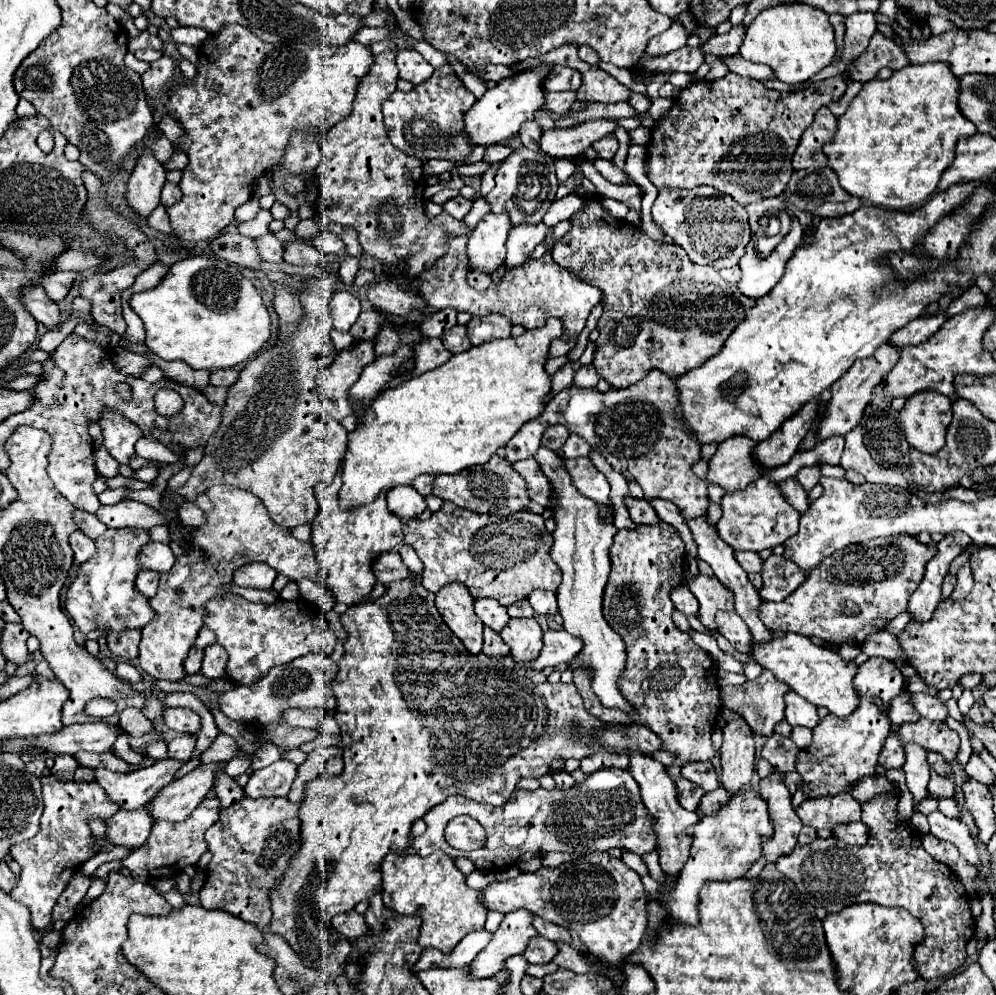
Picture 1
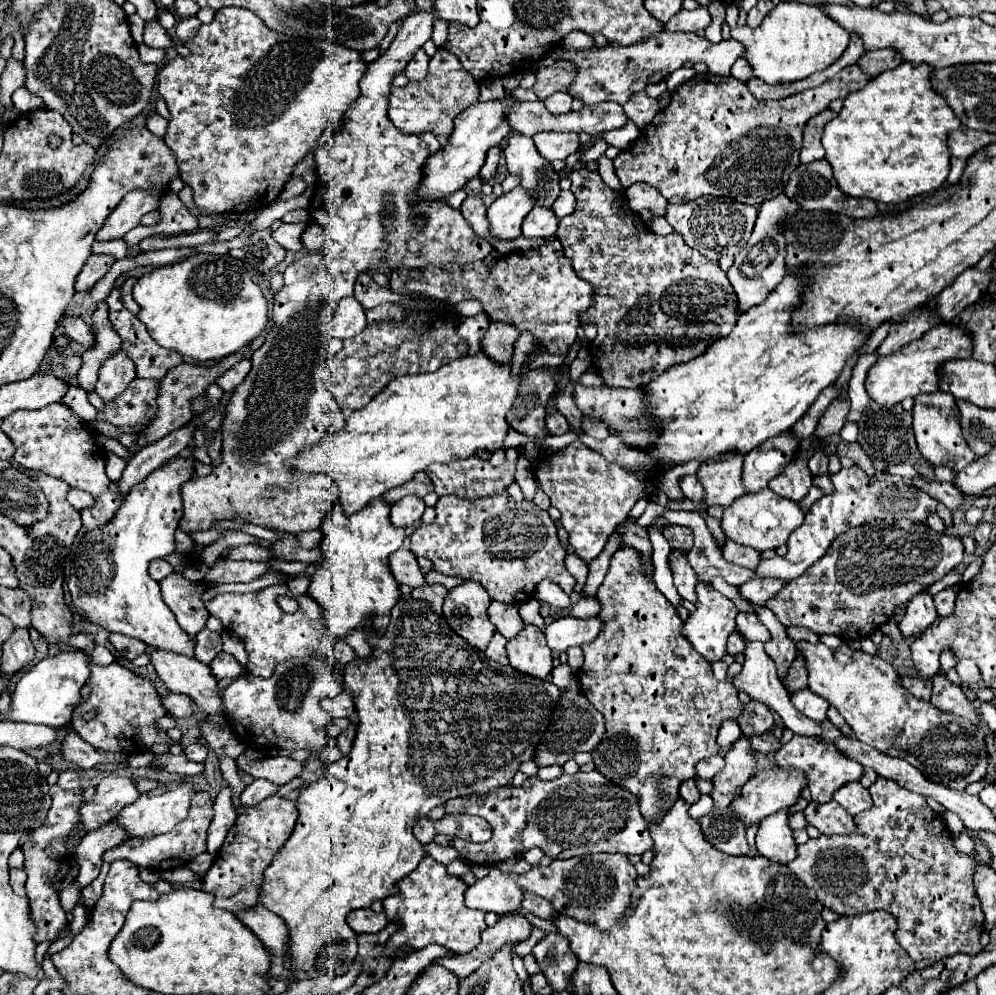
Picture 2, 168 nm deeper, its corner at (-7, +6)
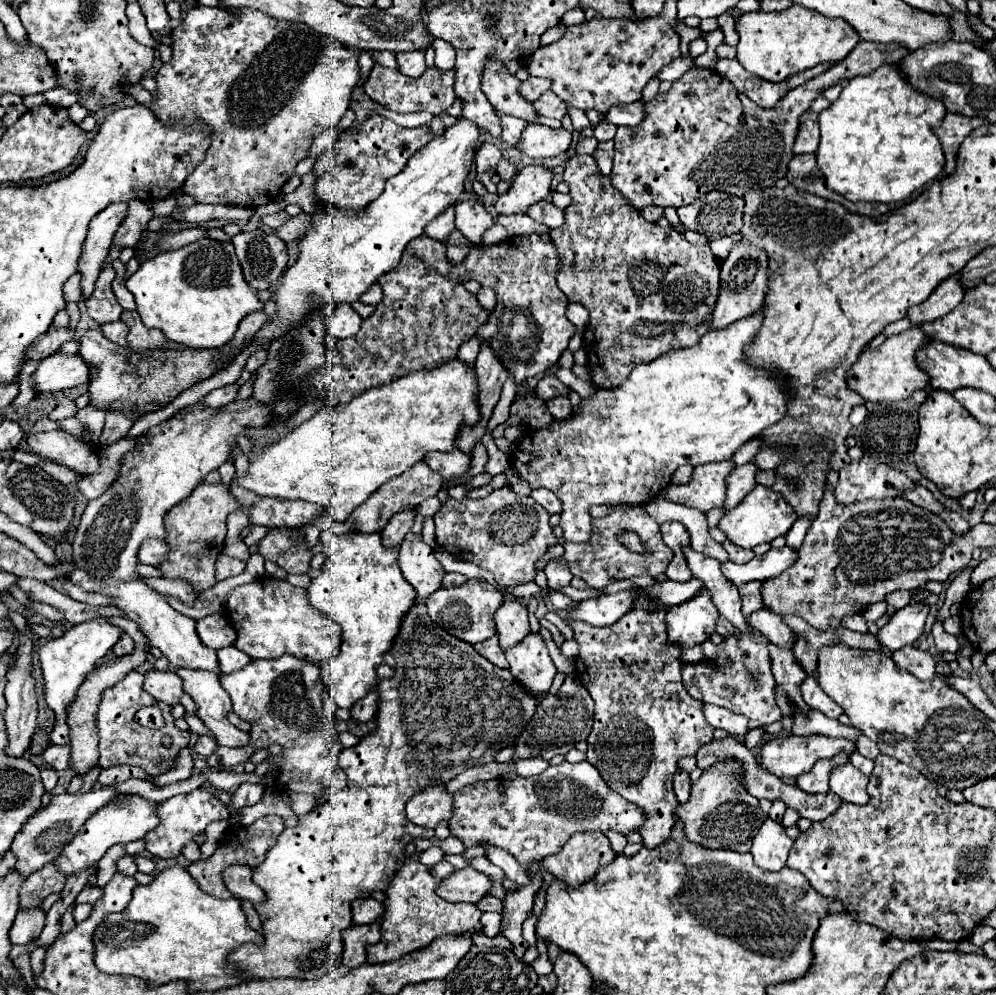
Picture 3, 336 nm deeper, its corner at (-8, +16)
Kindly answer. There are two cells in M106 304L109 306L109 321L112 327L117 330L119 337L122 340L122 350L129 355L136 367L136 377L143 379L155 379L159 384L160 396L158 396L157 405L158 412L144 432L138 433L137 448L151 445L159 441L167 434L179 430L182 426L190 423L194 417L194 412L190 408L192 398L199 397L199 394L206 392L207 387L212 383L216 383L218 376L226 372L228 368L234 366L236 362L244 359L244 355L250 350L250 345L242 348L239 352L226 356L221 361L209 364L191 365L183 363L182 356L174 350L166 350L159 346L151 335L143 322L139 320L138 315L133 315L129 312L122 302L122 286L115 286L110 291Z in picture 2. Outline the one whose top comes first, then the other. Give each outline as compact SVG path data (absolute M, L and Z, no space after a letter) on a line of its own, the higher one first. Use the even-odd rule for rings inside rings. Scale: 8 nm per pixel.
M115 286L110 291L108 298L106 298L106 304L109 306L109 321L112 327L117 330L119 337L122 340L122 350L129 355L129 358L133 360L136 367L136 377L143 379L155 379L157 383L163 379L165 373L167 373L170 368L178 366L178 364L183 363L182 356L174 350L166 350L165 348L159 346L151 335L143 322L139 320L138 315L133 315L129 312L122 302L122 286Z
M250 345L242 348L239 352L226 356L221 361L209 364L191 365L189 363L181 363L165 373L163 379L159 383L160 396L158 396L157 405L158 412L151 423L144 432L138 433L138 441L136 442L137 448L151 445L156 441L159 441L167 434L179 430L182 426L186 426L190 423L194 417L194 412L190 408L190 401L192 398L199 397L199 394L206 392L207 387L210 387L212 383L216 383L218 376L221 376L223 372L226 372L228 368L234 366L236 362L244 359L244 355L250 350Z

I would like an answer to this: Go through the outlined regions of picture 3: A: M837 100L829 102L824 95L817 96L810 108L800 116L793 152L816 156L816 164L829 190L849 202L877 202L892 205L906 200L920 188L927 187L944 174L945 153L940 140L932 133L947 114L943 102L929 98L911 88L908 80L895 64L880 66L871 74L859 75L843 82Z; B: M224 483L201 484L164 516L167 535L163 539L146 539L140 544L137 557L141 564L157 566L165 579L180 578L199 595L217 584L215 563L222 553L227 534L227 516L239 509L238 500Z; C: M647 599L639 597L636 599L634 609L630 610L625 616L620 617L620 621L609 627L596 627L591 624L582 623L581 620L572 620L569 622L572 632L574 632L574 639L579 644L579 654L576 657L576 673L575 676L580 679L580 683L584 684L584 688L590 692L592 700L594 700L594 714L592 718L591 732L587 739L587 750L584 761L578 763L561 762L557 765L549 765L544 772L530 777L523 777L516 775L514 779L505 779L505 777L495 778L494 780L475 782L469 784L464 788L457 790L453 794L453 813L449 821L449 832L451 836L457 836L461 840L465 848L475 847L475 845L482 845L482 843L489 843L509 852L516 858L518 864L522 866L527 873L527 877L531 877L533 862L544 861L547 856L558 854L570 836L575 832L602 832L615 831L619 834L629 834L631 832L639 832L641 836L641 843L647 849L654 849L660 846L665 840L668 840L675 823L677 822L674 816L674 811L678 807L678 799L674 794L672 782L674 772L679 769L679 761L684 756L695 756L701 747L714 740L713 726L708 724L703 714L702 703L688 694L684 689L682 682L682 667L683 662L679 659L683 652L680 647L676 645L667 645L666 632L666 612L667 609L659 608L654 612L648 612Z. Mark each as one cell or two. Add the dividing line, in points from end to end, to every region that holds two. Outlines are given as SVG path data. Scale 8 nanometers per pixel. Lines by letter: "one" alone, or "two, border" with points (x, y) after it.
A: two, border (831, 103), (816, 118), (819, 141), (815, 153)
B: two, border (163, 538), (167, 544), (167, 551), (157, 567)
C: two, border (585, 760), (595, 768), (609, 787), (634, 803), (643, 812), (644, 819), (637, 830)

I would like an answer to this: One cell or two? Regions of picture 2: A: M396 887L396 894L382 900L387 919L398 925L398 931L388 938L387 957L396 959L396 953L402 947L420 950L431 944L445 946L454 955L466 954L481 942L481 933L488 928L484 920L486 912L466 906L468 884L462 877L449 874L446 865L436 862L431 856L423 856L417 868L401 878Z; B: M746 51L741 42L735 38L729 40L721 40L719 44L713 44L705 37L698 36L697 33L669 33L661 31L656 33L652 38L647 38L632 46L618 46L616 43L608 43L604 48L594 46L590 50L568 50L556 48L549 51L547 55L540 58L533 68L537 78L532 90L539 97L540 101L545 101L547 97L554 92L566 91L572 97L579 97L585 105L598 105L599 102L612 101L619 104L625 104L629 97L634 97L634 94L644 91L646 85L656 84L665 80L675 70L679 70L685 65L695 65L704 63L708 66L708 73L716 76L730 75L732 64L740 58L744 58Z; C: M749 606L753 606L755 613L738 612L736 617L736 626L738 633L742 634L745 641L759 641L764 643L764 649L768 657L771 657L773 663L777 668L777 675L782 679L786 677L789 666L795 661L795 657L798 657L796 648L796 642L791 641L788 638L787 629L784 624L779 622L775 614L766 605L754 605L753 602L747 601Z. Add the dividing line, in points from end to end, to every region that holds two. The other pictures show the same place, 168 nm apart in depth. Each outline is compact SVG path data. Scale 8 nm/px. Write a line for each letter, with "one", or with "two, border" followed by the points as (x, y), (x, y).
A: one
B: two, border (535, 68), (552, 64), (558, 59), (569, 60), (576, 70), (575, 76), (567, 90)
C: two, border (754, 613), (769, 632), (770, 638), (764, 643)

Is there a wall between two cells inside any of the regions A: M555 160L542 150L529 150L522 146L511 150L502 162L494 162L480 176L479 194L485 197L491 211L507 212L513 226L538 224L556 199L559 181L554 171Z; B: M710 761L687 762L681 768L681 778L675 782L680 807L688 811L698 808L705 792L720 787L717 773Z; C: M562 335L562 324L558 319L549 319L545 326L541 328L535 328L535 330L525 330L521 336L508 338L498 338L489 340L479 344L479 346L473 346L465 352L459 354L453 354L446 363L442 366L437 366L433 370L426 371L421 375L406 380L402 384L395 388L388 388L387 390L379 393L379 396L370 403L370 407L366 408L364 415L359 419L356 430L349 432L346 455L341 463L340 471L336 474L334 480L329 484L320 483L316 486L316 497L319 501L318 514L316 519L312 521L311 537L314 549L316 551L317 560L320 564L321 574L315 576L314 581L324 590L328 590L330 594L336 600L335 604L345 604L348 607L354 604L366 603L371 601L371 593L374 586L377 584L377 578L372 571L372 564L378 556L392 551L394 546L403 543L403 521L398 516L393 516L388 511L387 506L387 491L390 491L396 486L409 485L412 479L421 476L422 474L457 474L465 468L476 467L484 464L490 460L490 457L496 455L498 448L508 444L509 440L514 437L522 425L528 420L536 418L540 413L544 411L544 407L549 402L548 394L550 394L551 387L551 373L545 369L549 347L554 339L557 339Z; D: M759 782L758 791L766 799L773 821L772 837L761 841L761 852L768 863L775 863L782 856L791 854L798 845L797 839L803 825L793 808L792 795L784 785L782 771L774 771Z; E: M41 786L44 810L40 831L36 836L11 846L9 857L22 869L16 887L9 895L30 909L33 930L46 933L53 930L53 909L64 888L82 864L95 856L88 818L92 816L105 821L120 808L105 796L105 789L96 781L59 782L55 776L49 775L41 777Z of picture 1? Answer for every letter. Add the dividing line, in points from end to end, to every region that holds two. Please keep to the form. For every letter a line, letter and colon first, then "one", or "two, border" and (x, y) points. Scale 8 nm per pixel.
A: two, border (502, 162), (494, 175), (494, 187), (484, 196)
B: two, border (681, 777), (689, 779), (705, 791)
C: two, border (340, 470), (337, 497), (338, 506), (343, 510), (367, 504), (383, 490), (385, 492)
D: one
E: one

